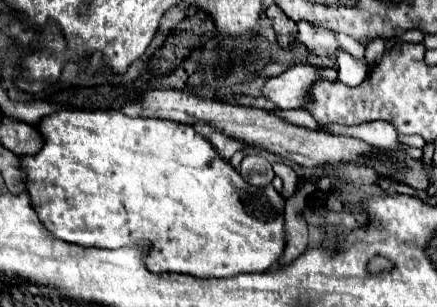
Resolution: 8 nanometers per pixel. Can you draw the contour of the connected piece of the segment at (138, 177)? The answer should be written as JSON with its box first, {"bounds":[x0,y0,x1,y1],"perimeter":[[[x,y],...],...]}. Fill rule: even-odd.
{"bounds":[23,110,285,278],"perimeter":[[[63,110],[55,112],[47,118],[43,118],[37,124],[39,132],[45,136],[45,144],[39,154],[35,156],[23,156],[23,172],[27,174],[27,188],[33,198],[35,210],[39,212],[41,222],[53,236],[57,236],[63,242],[79,244],[79,246],[95,246],[95,248],[125,248],[125,246],[151,246],[149,256],[145,258],[145,266],[151,272],[183,272],[197,278],[223,278],[223,276],[237,276],[245,272],[261,272],[269,270],[277,260],[281,258],[285,250],[285,200],[283,196],[271,186],[251,186],[241,178],[241,174],[229,164],[229,160],[221,158],[219,152],[213,148],[213,144],[193,130],[189,124],[163,120],[163,118],[131,118],[123,114],[121,110]]]}

